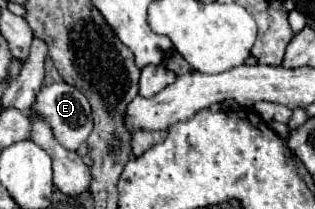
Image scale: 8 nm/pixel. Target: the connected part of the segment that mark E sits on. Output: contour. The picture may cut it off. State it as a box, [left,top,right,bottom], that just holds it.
[32,81,92,151]

